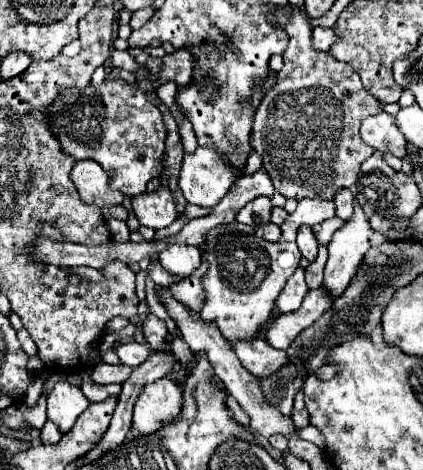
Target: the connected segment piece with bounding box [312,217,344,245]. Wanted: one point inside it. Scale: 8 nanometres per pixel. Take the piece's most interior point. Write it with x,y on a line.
323,232

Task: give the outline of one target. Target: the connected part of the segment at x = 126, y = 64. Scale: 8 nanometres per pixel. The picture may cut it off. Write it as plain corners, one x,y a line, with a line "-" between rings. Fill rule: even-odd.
114,49
114,51
112,51
110,61
112,61
112,65
114,65
114,67
118,67
118,69
126,69
126,71
136,73
136,75
140,75
140,73
142,73
142,69
144,69
142,65
138,65
138,63
134,61
134,57
132,57
132,55
128,55
126,51
118,51
118,49

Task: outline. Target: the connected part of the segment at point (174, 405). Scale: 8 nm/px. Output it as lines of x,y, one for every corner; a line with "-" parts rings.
162,377
148,383
134,403
134,437
144,437
156,433
162,425
178,417
182,411
182,389
172,383
172,379

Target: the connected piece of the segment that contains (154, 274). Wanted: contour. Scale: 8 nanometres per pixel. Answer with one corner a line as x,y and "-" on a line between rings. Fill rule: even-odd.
150,263
148,271
150,271
150,277
156,285
169,287
175,281
174,275
164,271
160,263

